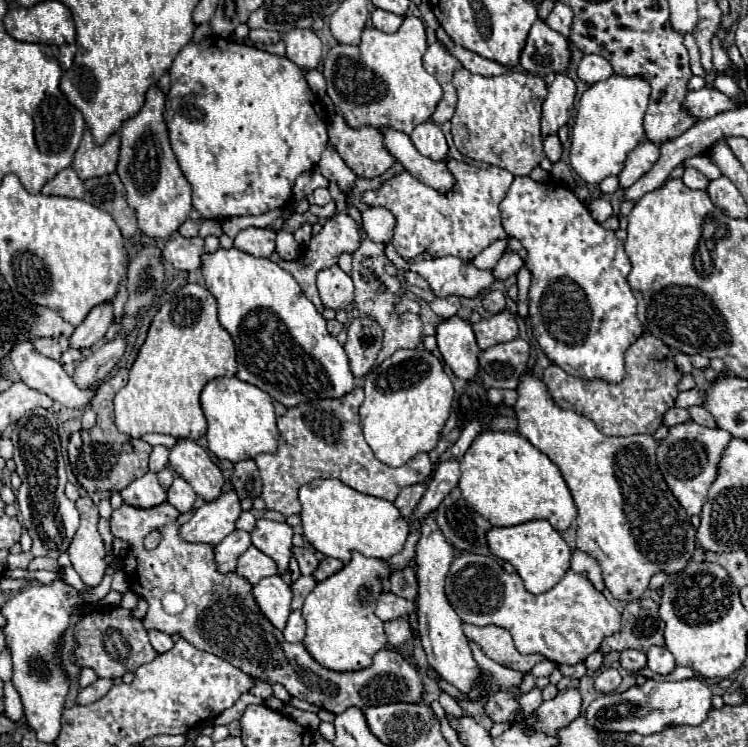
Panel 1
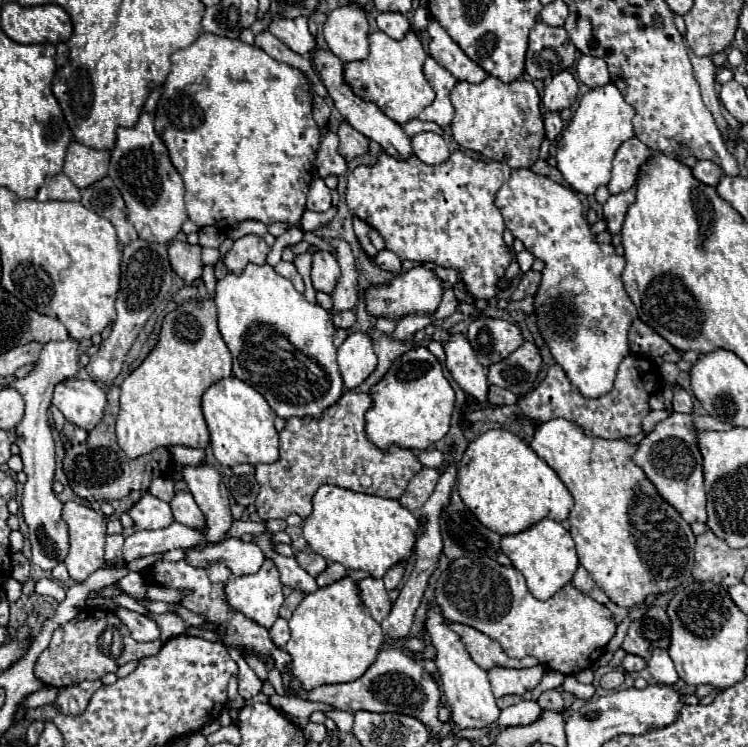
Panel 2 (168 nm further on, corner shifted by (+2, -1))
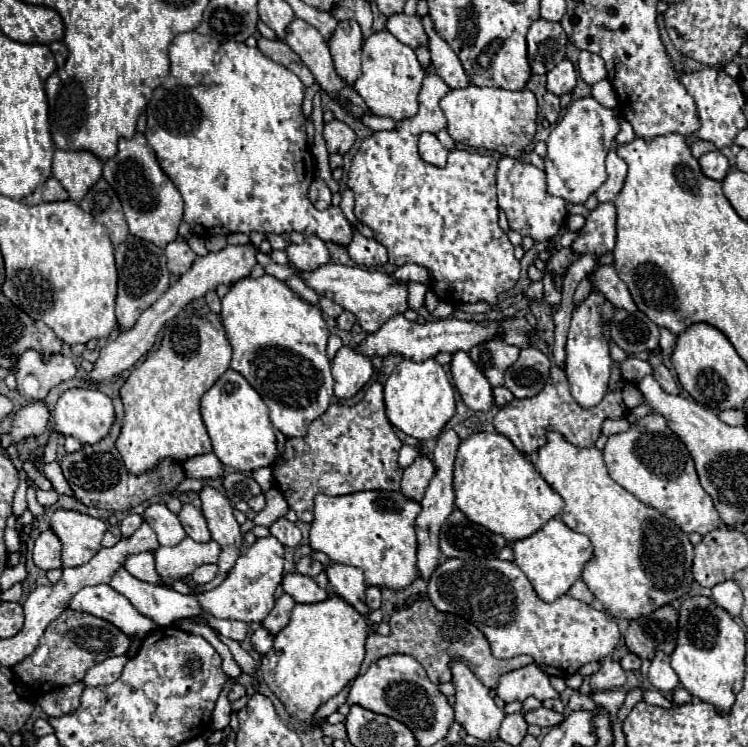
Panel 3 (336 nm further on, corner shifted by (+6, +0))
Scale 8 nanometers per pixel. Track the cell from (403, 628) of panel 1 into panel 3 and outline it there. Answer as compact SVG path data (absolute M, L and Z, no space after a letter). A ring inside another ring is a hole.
M445 430L439 434L437 438L437 446L435 446L435 476L427 486L425 498L421 500L421 512L415 520L415 530L417 530L417 570L419 570L419 578L429 580L429 576L433 574L433 570L439 566L439 558L441 558L441 550L439 550L439 528L441 524L447 520L447 516L453 512L455 506L455 492L453 492L453 464L455 464L455 456L457 456L457 448L459 448L459 438L453 430Z

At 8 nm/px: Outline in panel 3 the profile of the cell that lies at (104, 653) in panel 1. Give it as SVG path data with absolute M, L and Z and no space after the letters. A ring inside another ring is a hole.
M67 608L57 620L53 620L43 638L41 644L37 646L33 654L28 656L13 668L13 672L31 688L37 690L51 690L51 688L59 688L59 686L69 686L75 684L77 680L83 680L85 672L89 668L93 668L95 664L113 658L113 656L121 656L127 654L131 646L131 638L127 634L123 634L117 626L113 626L111 622L97 618L93 614L87 612L77 612Z

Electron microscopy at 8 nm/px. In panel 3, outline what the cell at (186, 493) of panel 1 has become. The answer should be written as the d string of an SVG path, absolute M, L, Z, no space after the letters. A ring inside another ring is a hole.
M183 504L181 512L177 516L179 516L189 538L193 538L195 542L209 542L211 540L209 530L207 530L207 522L205 522L201 510L197 510L193 504Z

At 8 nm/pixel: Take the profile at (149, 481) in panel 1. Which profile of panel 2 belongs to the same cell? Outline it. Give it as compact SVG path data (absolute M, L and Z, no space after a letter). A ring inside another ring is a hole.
M145 493L141 501L133 505L129 515L133 517L135 525L125 529L123 533L135 533L141 529L163 529L173 523L173 513L171 513L169 503L153 497L151 493Z

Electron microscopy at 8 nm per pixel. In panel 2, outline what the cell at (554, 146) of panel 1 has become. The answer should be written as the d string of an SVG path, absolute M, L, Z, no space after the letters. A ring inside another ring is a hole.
M547 111L545 117L543 117L543 121L545 121L545 135L547 135L549 139L555 139L555 137L561 133L561 129L563 129L563 121L561 121L559 113Z

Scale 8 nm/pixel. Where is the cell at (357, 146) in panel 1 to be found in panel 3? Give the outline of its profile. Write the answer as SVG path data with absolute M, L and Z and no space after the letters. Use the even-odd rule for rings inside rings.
M331 120L329 124L325 124L323 136L325 136L325 142L327 142L327 150L331 154L333 152L347 154L351 150L351 146L355 144L355 132L339 120Z

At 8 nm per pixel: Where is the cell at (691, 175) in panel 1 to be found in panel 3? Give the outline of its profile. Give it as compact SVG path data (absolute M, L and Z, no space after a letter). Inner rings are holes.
M713 150L713 152L707 152L699 158L699 164L701 164L701 170L707 178L713 178L717 182L721 182L727 172L729 172L729 162L727 158L719 152L719 150Z

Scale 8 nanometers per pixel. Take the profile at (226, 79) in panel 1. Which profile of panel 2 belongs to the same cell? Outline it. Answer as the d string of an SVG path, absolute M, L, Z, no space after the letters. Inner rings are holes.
M201 33L199 39L185 47L179 49L173 57L173 67L171 73L165 81L163 87L163 95L157 103L155 109L155 131L161 137L161 141L165 143L171 163L175 165L175 169L179 171L183 183L185 183L185 205L187 205L187 215L189 219L197 225L197 227L215 227L219 231L227 231L227 227L231 229L233 225L253 219L253 221L261 221L265 225L269 223L285 223L287 229L301 229L301 217L305 213L305 201L307 201L307 191L309 191L309 181L313 175L313 159L317 155L317 147L319 147L319 127L313 121L311 115L311 87L305 79L305 75L299 69L293 69L285 63L279 63L275 59L271 59L263 49L255 47L255 45L247 45L239 39L227 39L227 37L217 37L211 33Z

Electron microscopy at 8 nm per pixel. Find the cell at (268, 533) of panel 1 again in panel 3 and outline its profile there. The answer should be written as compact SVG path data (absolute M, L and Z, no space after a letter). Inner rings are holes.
M299 572L285 574L281 580L281 586L295 602L311 604L311 602L321 602L329 596L325 590L317 586L317 582L311 576L301 576Z

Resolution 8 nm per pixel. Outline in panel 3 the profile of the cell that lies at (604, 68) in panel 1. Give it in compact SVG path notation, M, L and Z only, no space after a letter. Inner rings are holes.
M581 52L579 54L579 76L589 84L597 84L599 80L607 78L607 70L605 70L605 62L601 56L597 54L591 54L591 52Z

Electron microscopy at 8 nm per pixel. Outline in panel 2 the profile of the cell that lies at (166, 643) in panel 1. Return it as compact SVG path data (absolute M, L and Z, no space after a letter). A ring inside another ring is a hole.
M115 607L113 613L129 629L129 633L135 641L157 641L159 639L161 631L159 631L159 625L153 619L149 619L145 615L139 615L135 611L123 609L123 607Z

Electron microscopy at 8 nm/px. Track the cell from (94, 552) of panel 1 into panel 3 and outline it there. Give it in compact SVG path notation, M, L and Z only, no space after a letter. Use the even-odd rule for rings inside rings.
M55 510L51 528L63 544L61 568L87 564L101 550L101 538L107 532L103 520L73 510Z

